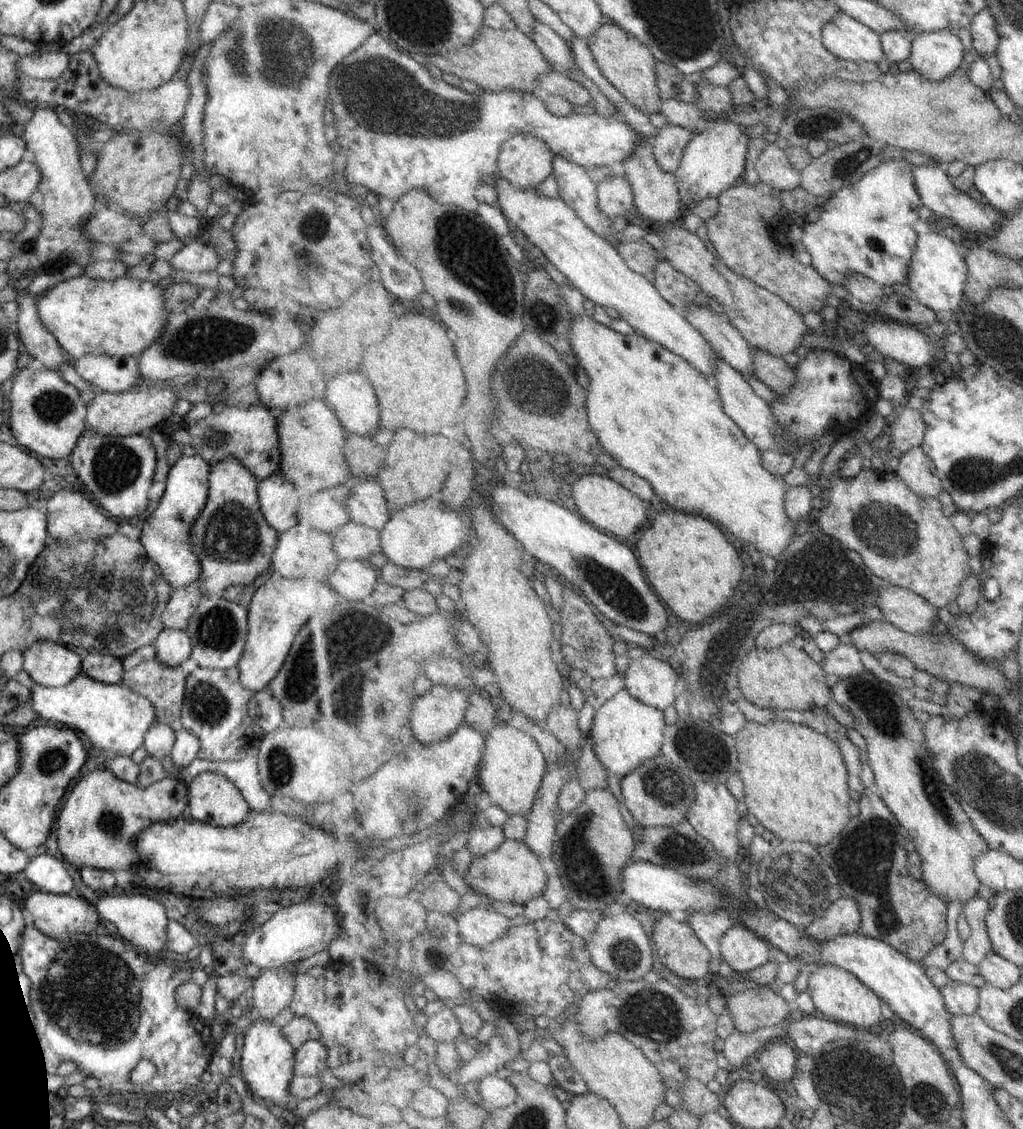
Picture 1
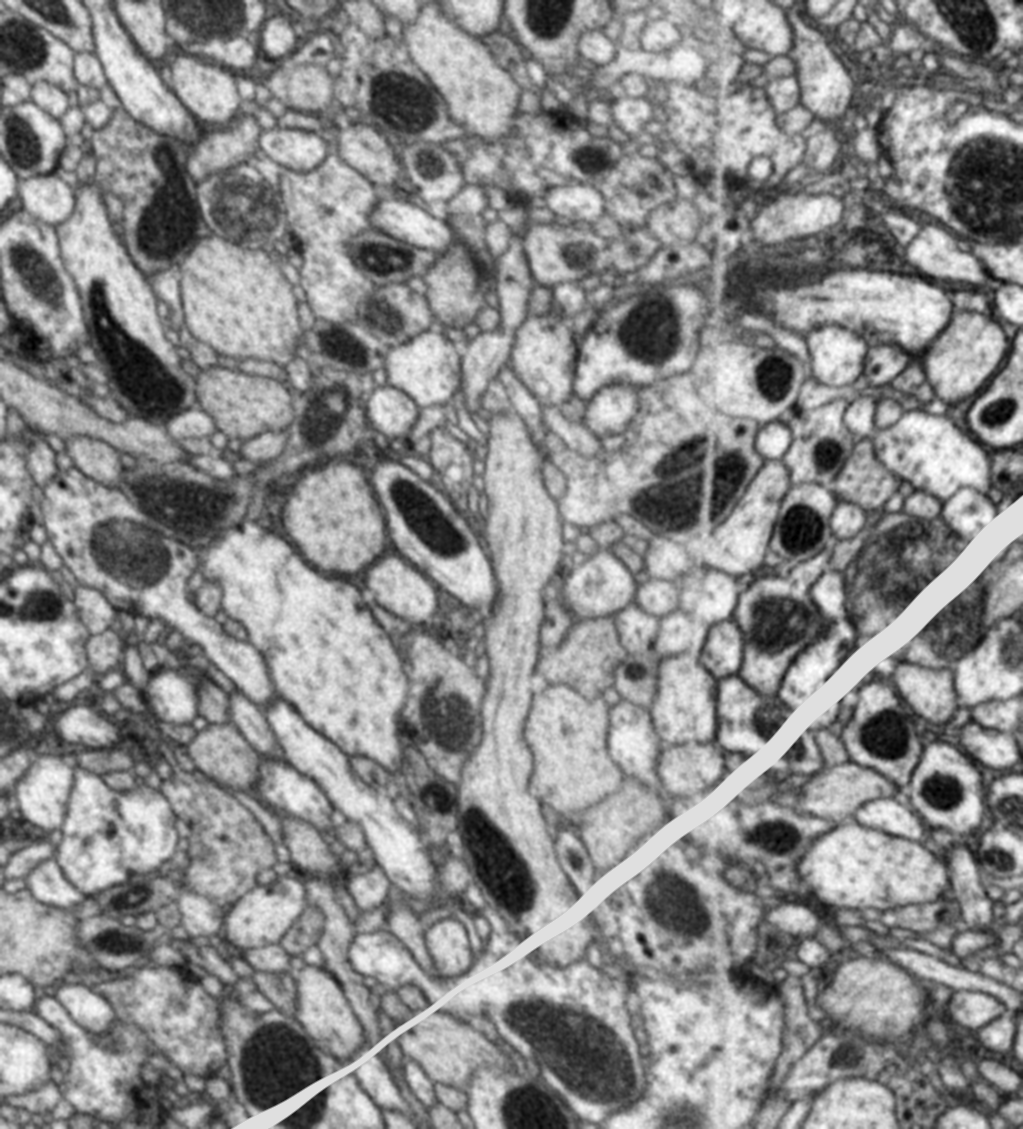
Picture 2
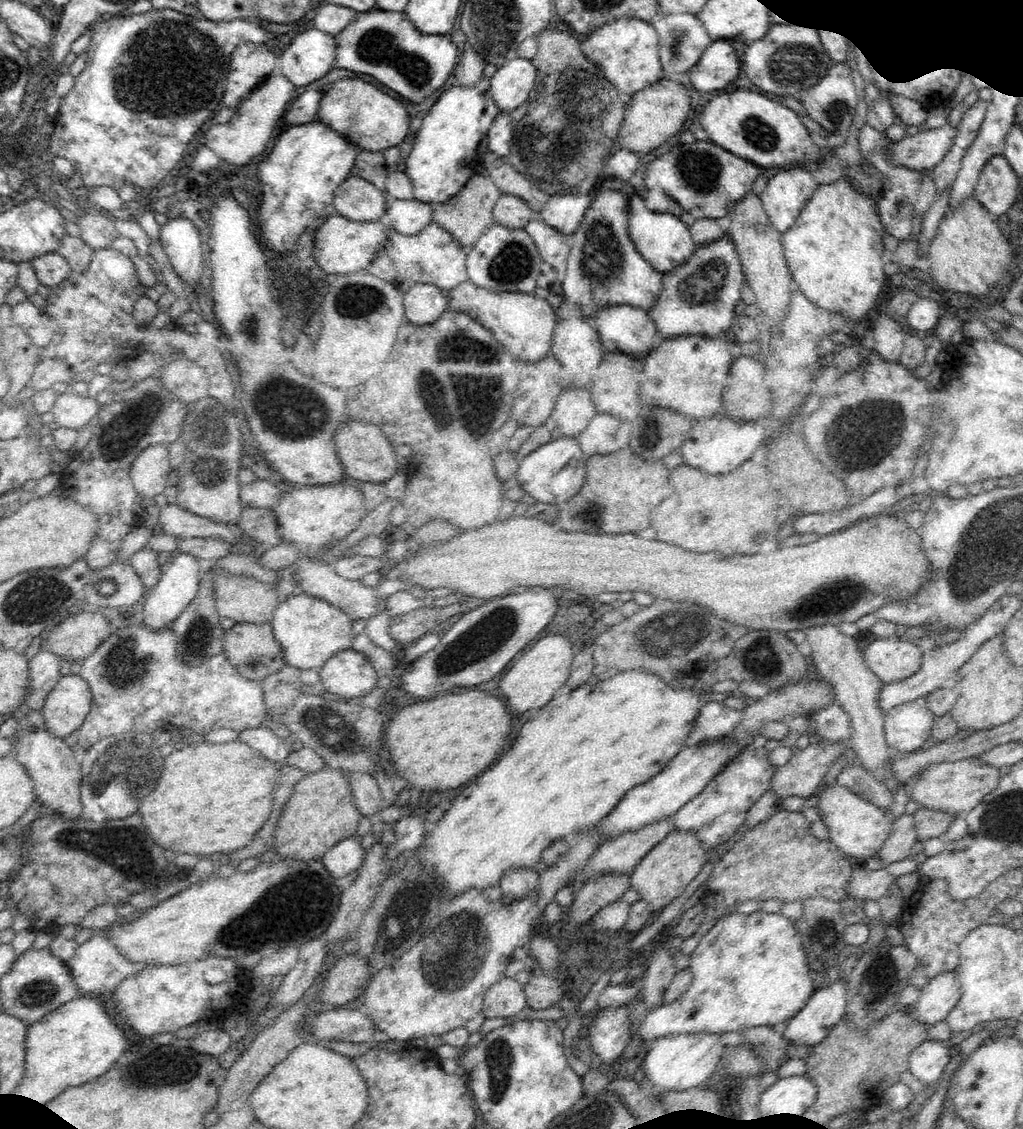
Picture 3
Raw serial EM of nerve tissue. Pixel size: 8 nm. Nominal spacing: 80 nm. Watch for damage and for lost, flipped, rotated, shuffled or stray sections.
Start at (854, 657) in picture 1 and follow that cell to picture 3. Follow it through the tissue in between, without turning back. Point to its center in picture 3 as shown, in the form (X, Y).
(349, 856)

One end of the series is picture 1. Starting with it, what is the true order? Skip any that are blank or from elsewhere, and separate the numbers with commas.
1, 2, 3

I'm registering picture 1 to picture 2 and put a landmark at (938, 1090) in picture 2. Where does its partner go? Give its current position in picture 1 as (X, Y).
(57, 92)

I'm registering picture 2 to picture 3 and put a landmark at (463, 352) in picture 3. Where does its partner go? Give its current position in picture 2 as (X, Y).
(722, 485)

